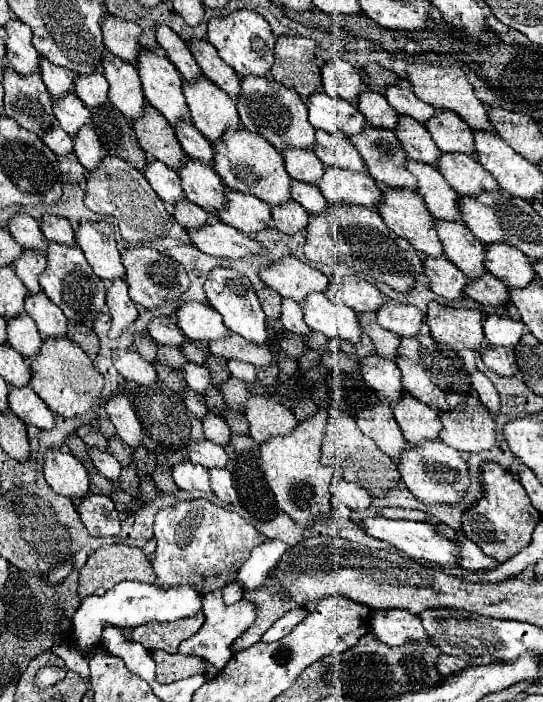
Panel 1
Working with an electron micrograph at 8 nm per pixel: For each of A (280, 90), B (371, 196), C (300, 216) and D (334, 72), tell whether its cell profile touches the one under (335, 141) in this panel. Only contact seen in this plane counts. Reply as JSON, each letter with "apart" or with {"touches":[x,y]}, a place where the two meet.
{"A":{"touches":[313,138]},"B":{"touches":[344,167]},"C":"apart","D":"apart"}

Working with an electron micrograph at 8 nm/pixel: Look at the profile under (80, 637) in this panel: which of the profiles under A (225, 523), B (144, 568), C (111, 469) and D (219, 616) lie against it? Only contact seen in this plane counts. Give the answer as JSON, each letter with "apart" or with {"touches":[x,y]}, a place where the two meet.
{"A":{"touches":[181,582]},"B":{"touches":[130,579]},"C":"apart","D":{"touches":[201,603]}}

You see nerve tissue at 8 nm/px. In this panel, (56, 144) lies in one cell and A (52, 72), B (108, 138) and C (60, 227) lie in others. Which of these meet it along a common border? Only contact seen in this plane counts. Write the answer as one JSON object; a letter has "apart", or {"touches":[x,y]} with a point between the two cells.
{"A":"apart","B":"apart","C":"apart"}

